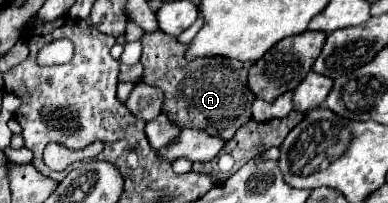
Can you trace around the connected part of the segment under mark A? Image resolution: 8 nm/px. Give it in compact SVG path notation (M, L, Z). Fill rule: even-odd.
M162 31L144 33L142 41L142 57L140 63L144 73L140 77L142 83L158 87L164 93L162 113L174 121L180 129L204 129L208 135L218 135L224 141L232 139L240 125L246 125L252 115L254 95L248 89L248 67L252 63L212 57L212 59L196 59L192 63L184 61L186 47Z

